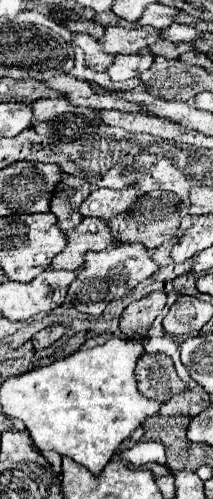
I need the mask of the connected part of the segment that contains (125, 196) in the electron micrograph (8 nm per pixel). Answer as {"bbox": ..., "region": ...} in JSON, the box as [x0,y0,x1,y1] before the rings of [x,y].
{"bbox":[80,186,138,220],"region":[[[132,186],[124,188],[124,190],[92,188],[92,194],[82,202],[80,212],[82,212],[82,216],[98,216],[98,218],[110,220],[110,218],[126,212],[126,208],[130,208],[130,204],[134,204],[134,200],[138,200],[138,190]]]}

